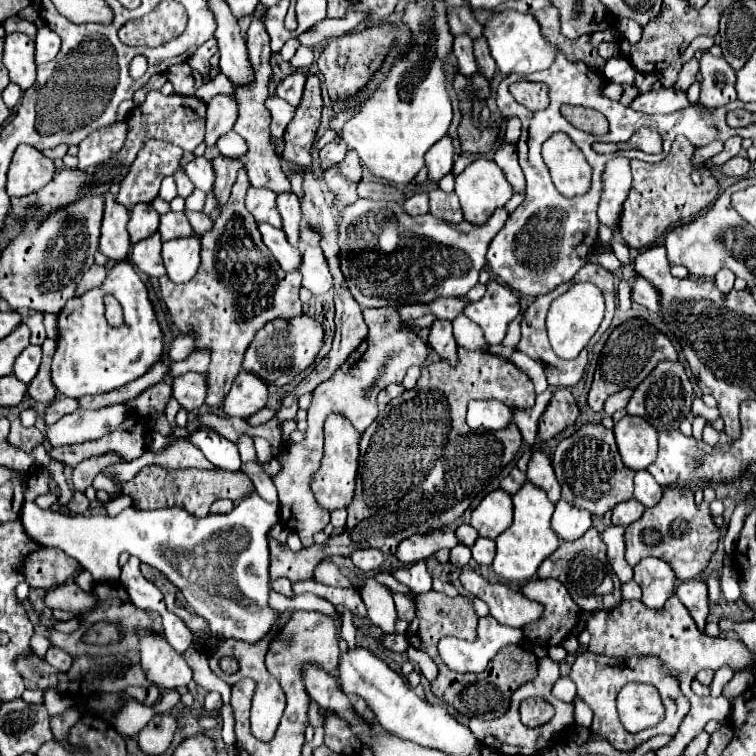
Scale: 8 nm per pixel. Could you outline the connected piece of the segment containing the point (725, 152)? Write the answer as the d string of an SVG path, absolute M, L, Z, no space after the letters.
M732 137L732 139L728 139L728 141L724 143L724 149L722 149L718 155L712 157L712 163L714 163L714 165L722 165L722 163L726 163L728 159L736 157L740 151L742 151L742 137Z

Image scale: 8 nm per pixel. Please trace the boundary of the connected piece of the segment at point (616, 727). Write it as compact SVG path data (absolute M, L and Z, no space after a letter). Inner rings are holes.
M584 651L576 657L572 669L570 669L570 679L578 685L578 693L576 697L582 699L592 711L594 711L594 723L592 723L592 733L602 735L604 739L608 739L616 749L620 751L630 751L636 745L652 739L654 735L676 735L680 719L684 719L684 715L688 713L688 699L682 695L680 691L680 679L676 675L672 675L670 671L664 671L660 659L656 655L642 655L642 657L632 657L632 659L616 659L616 657L606 657L606 655L596 655L590 651ZM626 683L650 683L658 689L662 705L666 709L664 719L654 725L648 727L636 735L630 735L626 729L622 729L622 723L618 719L618 711L616 711L616 697L620 693L620 689Z

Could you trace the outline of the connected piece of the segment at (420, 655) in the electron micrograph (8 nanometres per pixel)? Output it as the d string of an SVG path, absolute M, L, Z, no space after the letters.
M408 647L408 659L414 661L414 663L418 665L418 669L422 671L422 675L424 675L428 681L436 679L436 675L438 675L438 667L436 667L436 663L434 663L424 651L414 649L414 647Z

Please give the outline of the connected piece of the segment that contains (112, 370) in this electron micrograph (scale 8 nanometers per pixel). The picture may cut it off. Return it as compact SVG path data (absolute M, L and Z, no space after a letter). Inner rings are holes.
M118 263L114 265L108 275L106 281L98 287L92 287L90 291L86 291L82 297L74 297L66 303L66 307L60 311L58 315L58 349L54 353L54 361L52 361L52 383L56 385L56 389L66 395L66 397L84 397L84 395L100 395L112 389L118 389L138 377L142 377L156 361L162 359L164 355L164 335L160 329L160 323L156 319L156 311L154 305L148 297L148 289L144 285L144 281L138 277L138 273L134 271L134 267L130 263ZM102 293L114 295L118 299L118 303L124 309L124 325L122 327L110 327L106 317L104 317L104 301L102 301Z

